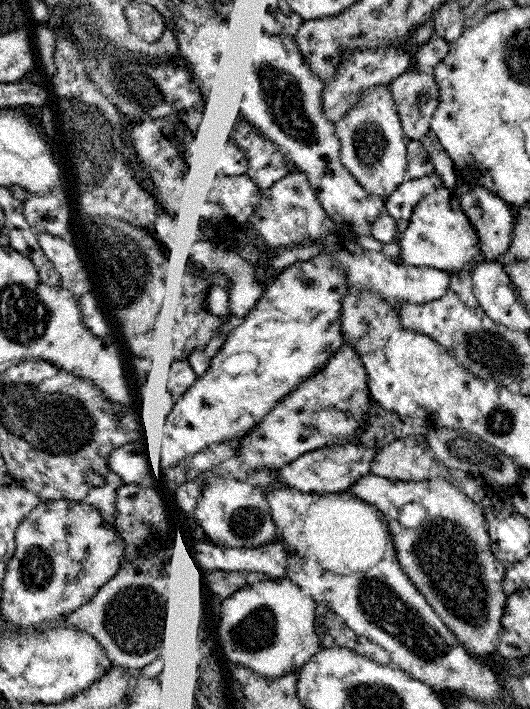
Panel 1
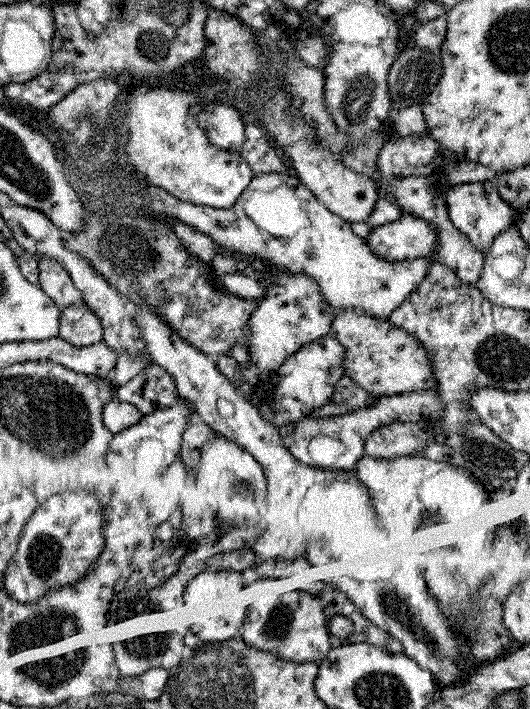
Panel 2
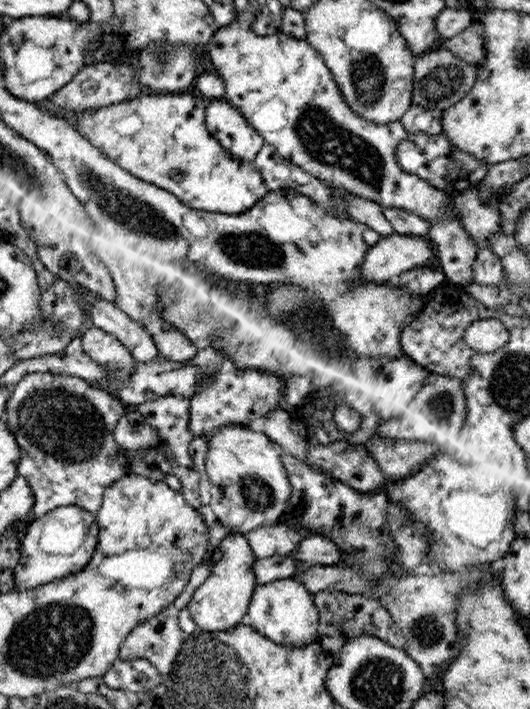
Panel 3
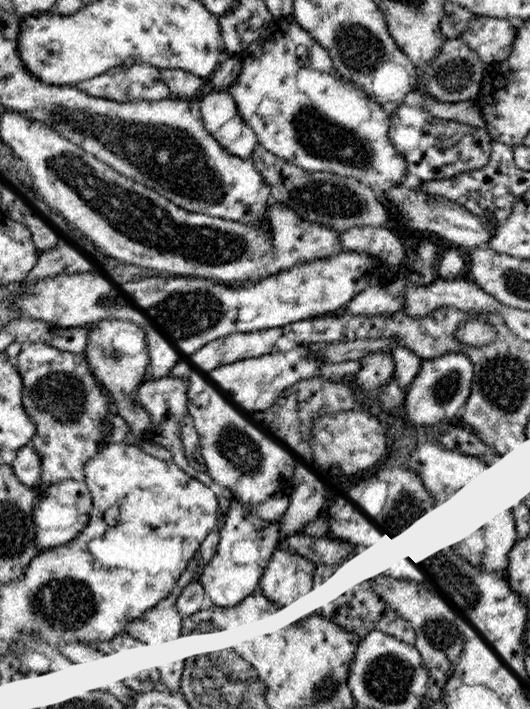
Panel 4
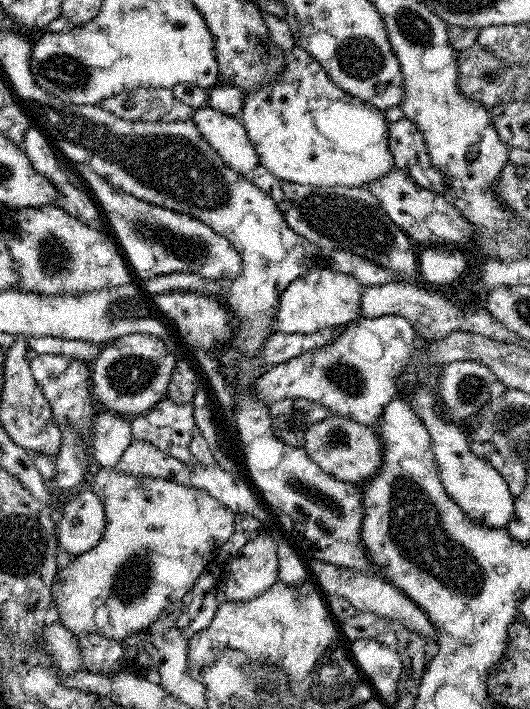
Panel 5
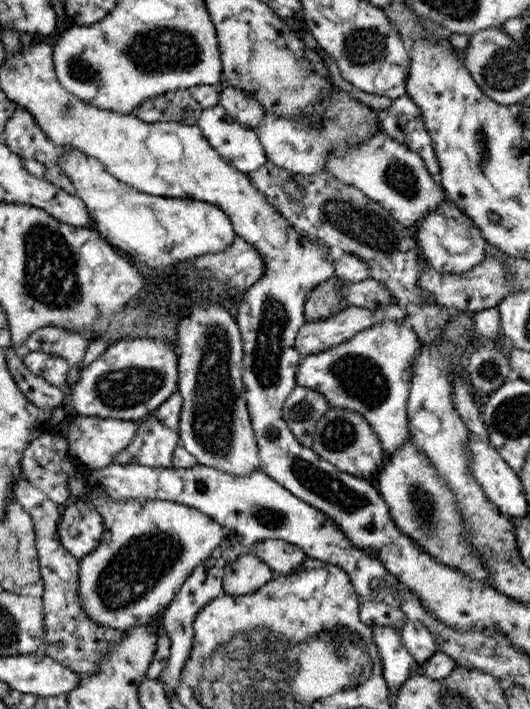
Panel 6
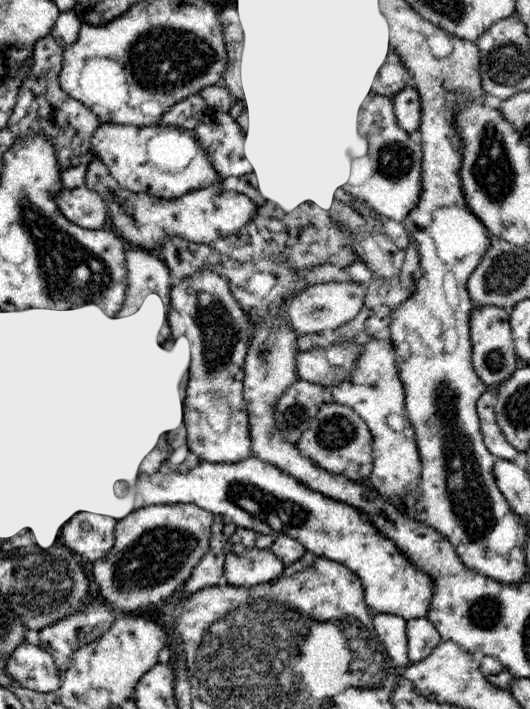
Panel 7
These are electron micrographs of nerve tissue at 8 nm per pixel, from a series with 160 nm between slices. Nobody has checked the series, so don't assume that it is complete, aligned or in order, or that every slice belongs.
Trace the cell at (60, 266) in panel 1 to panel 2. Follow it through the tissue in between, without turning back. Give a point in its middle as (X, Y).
(52, 278)

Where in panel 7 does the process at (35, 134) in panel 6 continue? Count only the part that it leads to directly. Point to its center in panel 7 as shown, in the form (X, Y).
(42, 108)

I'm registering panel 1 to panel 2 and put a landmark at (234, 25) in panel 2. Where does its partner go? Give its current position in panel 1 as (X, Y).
(221, 35)

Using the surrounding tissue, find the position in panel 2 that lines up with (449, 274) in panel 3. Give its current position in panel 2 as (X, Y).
(442, 267)

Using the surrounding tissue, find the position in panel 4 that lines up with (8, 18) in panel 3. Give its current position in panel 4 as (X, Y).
(0, 14)

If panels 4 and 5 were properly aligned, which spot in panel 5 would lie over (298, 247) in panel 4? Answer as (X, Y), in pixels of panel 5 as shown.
(304, 258)

